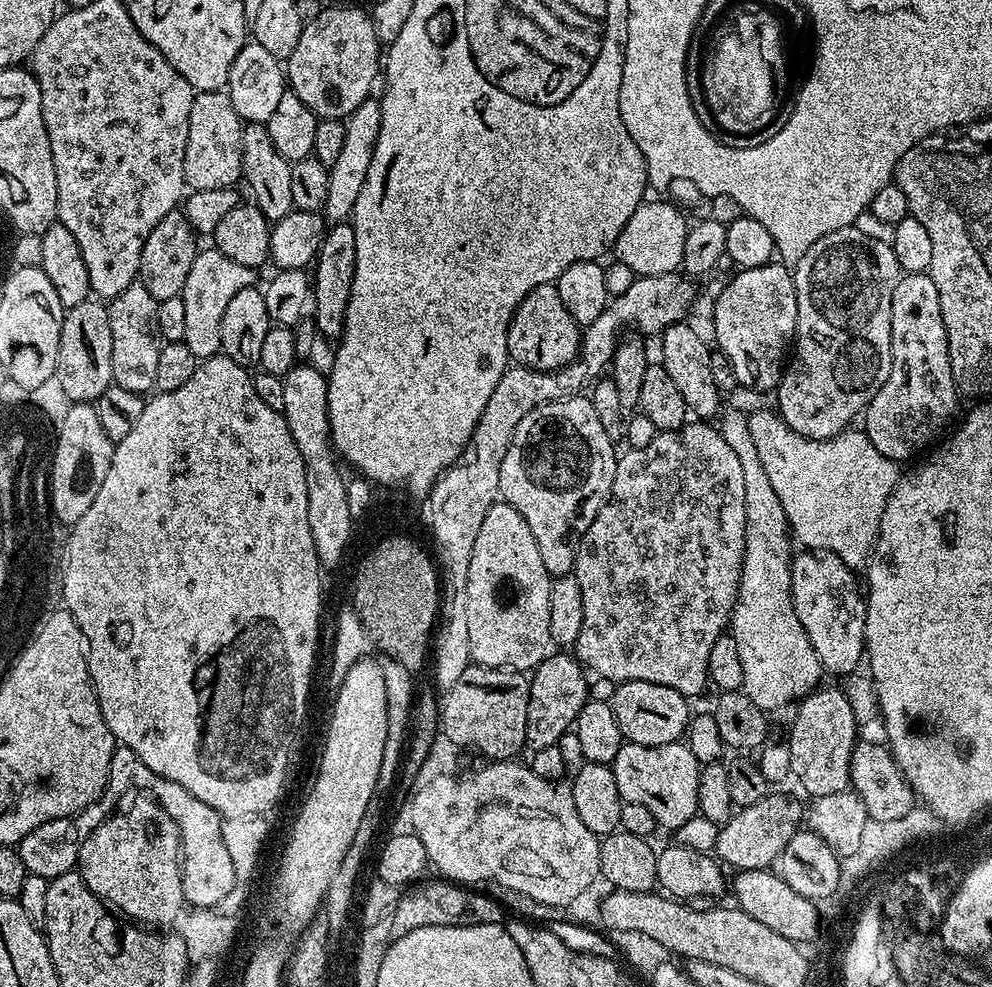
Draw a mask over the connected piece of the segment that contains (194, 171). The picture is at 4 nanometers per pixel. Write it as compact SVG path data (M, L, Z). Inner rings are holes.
M227 91L193 95L184 151L184 182L191 191L230 188L241 179L243 129Z

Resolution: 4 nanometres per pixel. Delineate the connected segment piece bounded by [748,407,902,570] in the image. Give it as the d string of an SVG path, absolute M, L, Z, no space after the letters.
M760 408L756 413L753 411L749 415L748 425L762 466L770 477L770 486L774 486L774 491L778 493L782 510L786 510L788 527L795 543L804 544L800 546L808 550L834 554L853 570L863 569L872 555L872 547L876 545L886 502L902 475L901 469L896 469L899 468L897 461L886 458L886 454L880 454L874 448L874 442L870 442L862 430L845 430L829 440L812 440L790 430L779 411L769 408Z

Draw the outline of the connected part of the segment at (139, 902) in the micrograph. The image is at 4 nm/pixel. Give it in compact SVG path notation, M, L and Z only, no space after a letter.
M139 790L123 796L116 803L116 811L112 815L107 816L104 821L94 830L94 834L90 834L90 838L86 838L86 842L80 851L78 861L78 871L81 878L86 882L86 886L93 892L97 898L104 901L105 905L121 908L128 916L133 916L133 921L139 922L141 925L148 926L154 918L164 920L172 917L172 912L178 910L178 902L184 897L182 890L182 882L180 881L180 862L182 859L182 841L180 838L180 827L170 818L170 814L166 814L166 810L162 810L162 806L151 795L145 794Z

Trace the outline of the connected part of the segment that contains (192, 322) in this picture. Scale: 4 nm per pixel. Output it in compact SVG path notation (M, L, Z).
M215 246L197 251L194 262L190 266L190 274L186 274L184 289L180 291L182 306L186 306L186 334L182 343L194 354L197 361L208 360L220 352L220 331L222 330L222 313L230 298L238 294L238 290L253 287L257 283L257 269L247 268L239 262L226 258Z

